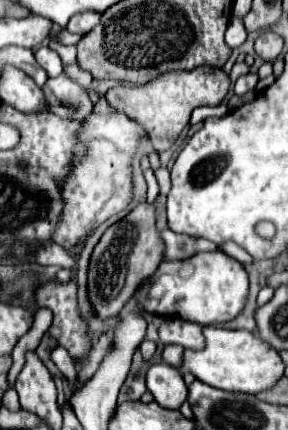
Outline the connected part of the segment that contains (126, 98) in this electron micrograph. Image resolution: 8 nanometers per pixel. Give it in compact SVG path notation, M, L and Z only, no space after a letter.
M205 65L205 67L195 67L191 71L167 73L141 87L115 85L105 93L105 99L113 109L125 113L129 119L139 123L147 133L147 139L151 141L155 151L161 153L173 145L177 135L189 123L191 111L201 105L219 105L225 99L229 85L231 81L225 71Z

